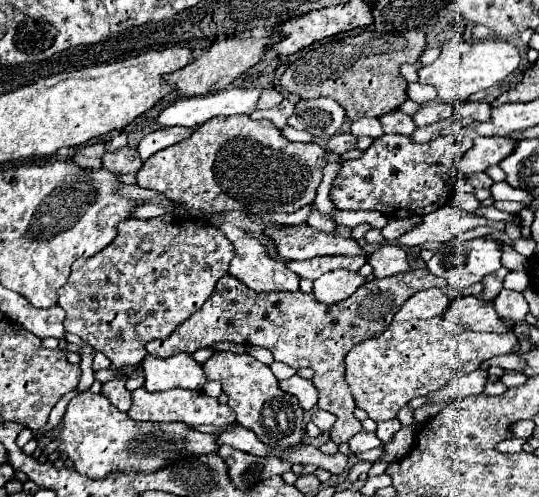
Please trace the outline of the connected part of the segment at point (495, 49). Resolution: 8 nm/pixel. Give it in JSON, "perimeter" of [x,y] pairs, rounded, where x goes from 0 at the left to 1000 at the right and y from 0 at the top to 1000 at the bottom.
{"perimeter":[[[842,74],[835,87],[820,91],[816,115],[801,131],[783,135],[776,151],[779,167],[809,175],[816,203],[842,211],[853,203],[868,203],[868,195],[883,183],[898,183],[917,167],[935,163],[961,139],[961,127],[965,127],[965,103],[935,78],[898,78],[868,87],[853,74]]]}

